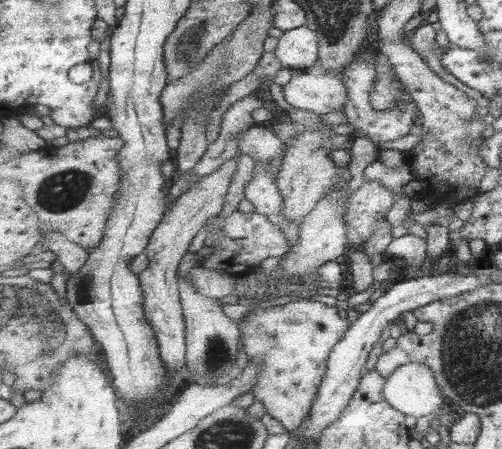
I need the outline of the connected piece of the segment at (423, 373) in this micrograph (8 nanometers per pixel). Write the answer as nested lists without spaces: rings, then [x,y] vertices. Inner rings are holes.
[[[407,363],[399,366],[391,377],[386,378],[384,396],[393,407],[405,416],[413,416],[414,418],[438,418],[450,409],[454,409],[452,403],[442,391],[440,383],[436,382],[435,372],[423,363]]]

